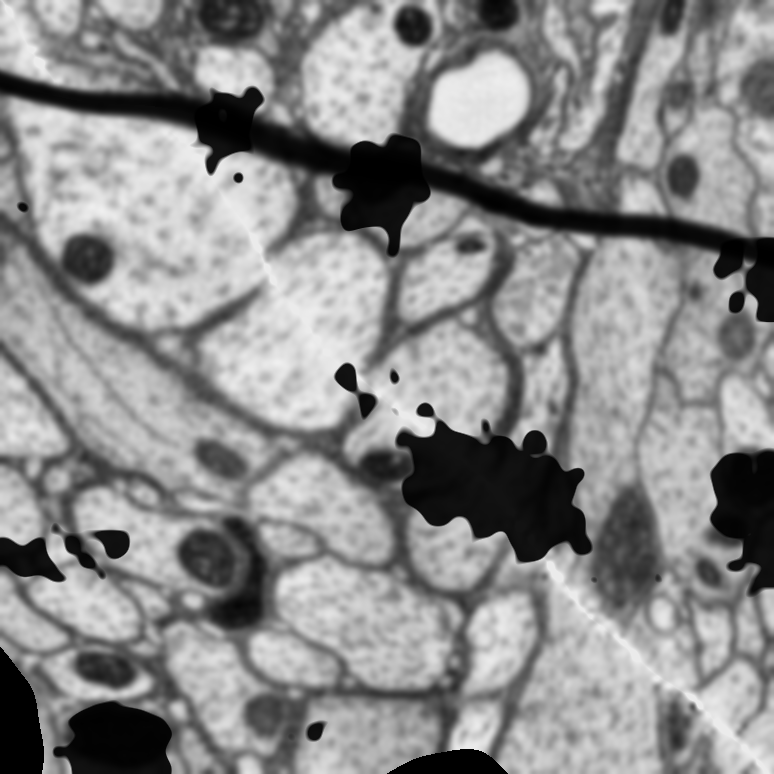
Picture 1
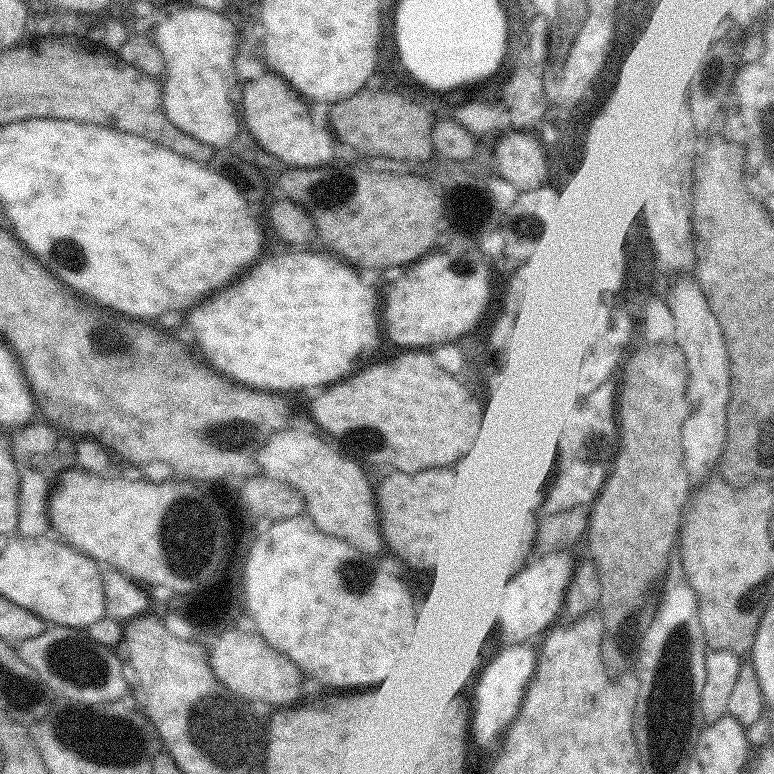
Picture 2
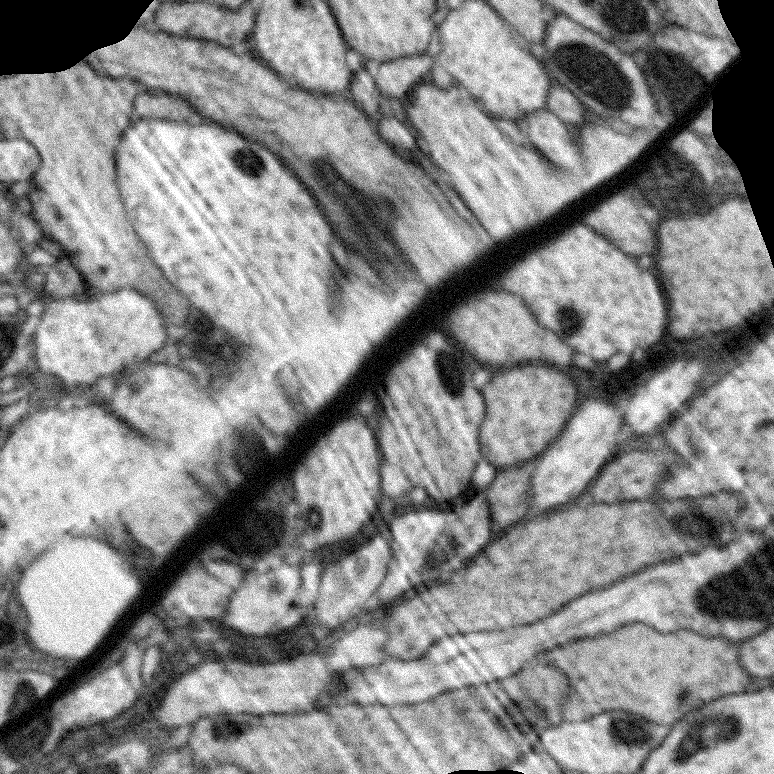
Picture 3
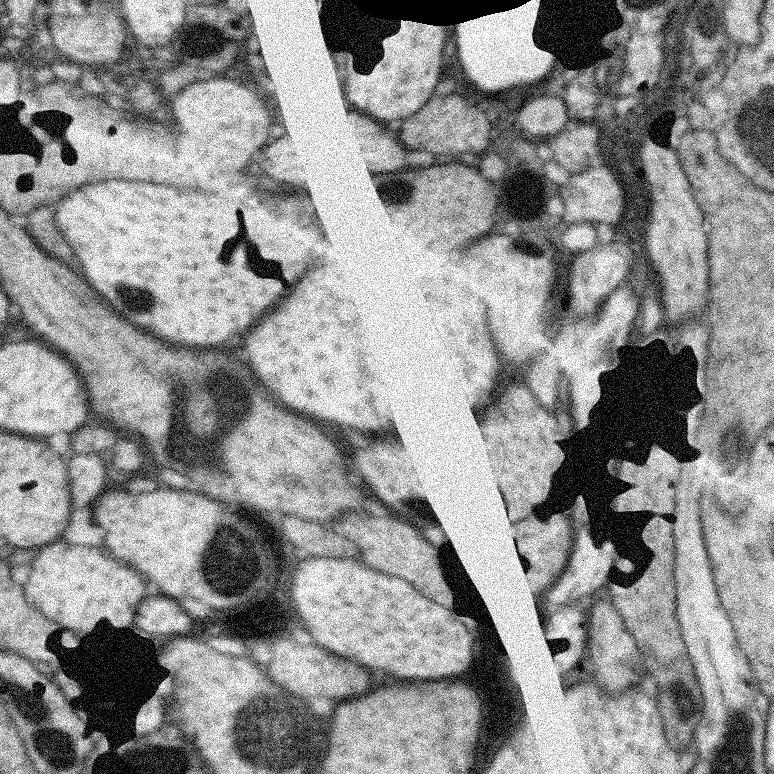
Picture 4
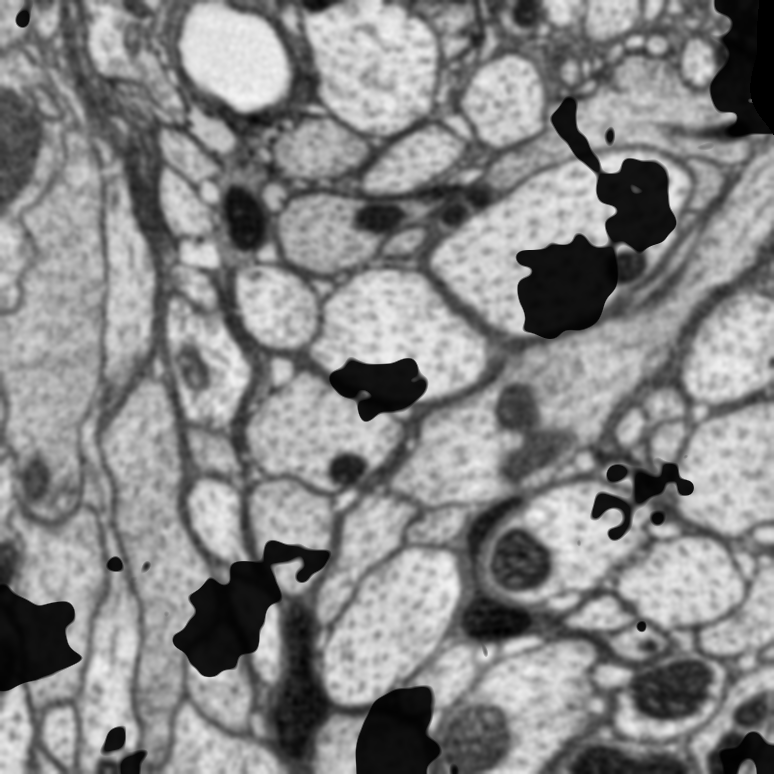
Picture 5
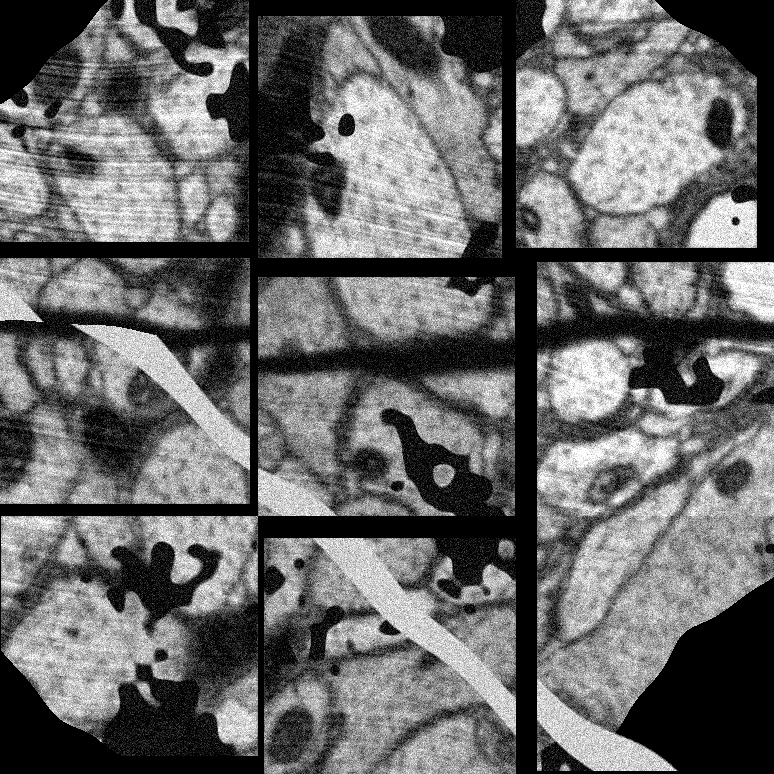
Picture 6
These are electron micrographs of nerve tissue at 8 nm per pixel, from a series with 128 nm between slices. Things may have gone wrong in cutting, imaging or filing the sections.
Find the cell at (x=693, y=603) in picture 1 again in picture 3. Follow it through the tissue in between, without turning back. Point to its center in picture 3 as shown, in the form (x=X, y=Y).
(x=763, y=656)

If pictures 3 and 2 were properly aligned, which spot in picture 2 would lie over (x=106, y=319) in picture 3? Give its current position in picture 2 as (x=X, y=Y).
(x=192, y=84)

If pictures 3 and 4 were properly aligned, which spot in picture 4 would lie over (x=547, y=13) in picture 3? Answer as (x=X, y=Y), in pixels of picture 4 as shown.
(x=37, y=664)

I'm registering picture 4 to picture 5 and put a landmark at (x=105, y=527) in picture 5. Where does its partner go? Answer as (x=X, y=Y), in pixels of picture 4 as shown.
(x=692, y=538)

